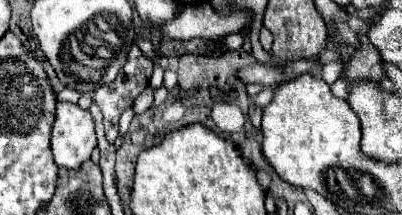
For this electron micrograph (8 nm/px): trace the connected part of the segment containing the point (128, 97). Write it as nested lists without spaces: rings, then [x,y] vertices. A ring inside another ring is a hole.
[[[132,46],[128,52],[126,64],[120,68],[112,84],[104,84],[94,92],[94,102],[104,114],[104,130],[108,142],[118,138],[118,118],[126,108],[132,108],[136,96],[149,85],[154,64],[140,52],[138,46]]]

